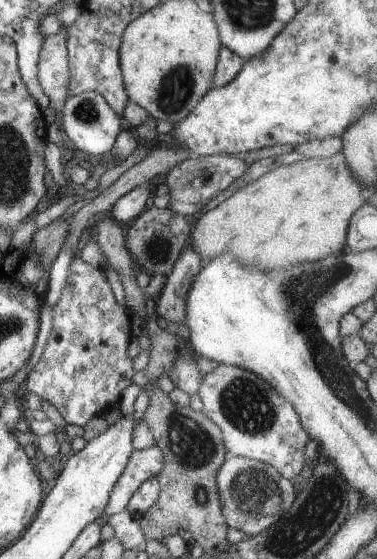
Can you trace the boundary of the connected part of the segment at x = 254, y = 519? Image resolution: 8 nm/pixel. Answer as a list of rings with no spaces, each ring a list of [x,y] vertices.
[[[240,456],[228,457],[220,464],[215,476],[218,502],[226,525],[246,535],[268,528],[294,500],[294,488],[290,481],[280,476],[273,467],[259,461]]]

